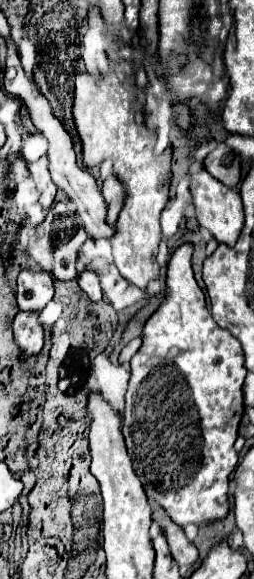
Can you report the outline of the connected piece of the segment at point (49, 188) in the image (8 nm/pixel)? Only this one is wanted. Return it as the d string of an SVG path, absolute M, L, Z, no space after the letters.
M41 157L39 163L33 163L29 167L31 175L35 177L35 185L41 193L41 199L39 203L43 205L43 209L49 209L53 205L53 199L55 199L55 193L57 193L57 187L49 175L49 169L47 169L47 157Z

